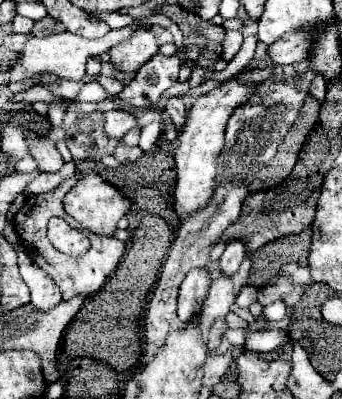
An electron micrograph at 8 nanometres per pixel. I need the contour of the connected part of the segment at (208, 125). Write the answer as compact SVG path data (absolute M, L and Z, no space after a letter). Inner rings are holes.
M236 79L224 81L218 89L210 91L208 95L200 97L190 115L188 121L178 137L178 147L176 147L176 189L174 189L174 203L176 203L176 213L182 217L198 211L208 203L212 197L212 187L216 183L216 157L224 147L224 127L228 117L232 115L236 105L242 105L248 95L254 91L254 87L246 87L236 83Z

